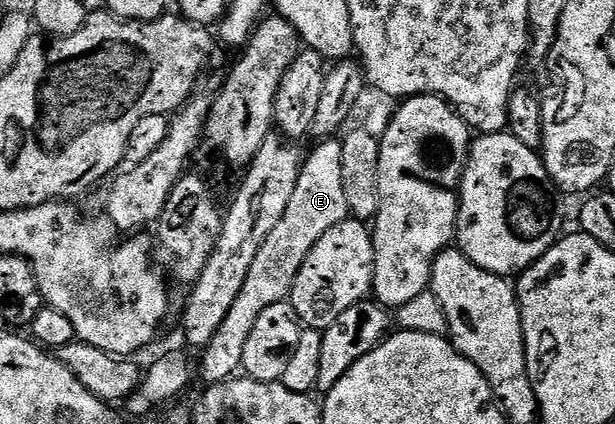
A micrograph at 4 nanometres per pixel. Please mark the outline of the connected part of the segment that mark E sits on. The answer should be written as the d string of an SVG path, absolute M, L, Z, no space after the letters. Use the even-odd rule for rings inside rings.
M329 136L315 143L317 146L309 152L308 158L303 159L298 176L298 184L294 184L294 192L290 195L290 204L286 204L286 212L282 212L282 220L274 227L274 232L266 236L262 248L258 248L258 256L254 256L254 264L250 264L250 273L246 276L246 284L242 284L242 292L238 292L238 300L230 312L226 312L226 320L222 320L222 328L210 340L210 344L203 347L205 383L215 384L226 382L242 367L242 352L246 352L246 340L250 340L250 332L254 332L254 324L258 324L258 316L270 308L270 304L289 301L294 280L306 260L310 256L310 248L334 228L334 224L349 221L350 215L346 204L346 191L342 188L342 141Z

